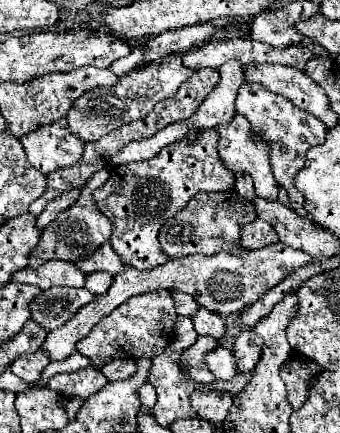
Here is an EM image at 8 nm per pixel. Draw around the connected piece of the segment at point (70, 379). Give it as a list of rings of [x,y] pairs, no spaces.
[[[80,369],[74,373],[60,373],[56,377],[50,379],[48,387],[52,391],[56,391],[62,397],[80,397],[86,399],[92,393],[96,393],[98,389],[102,389],[106,385],[106,377],[100,369]]]

